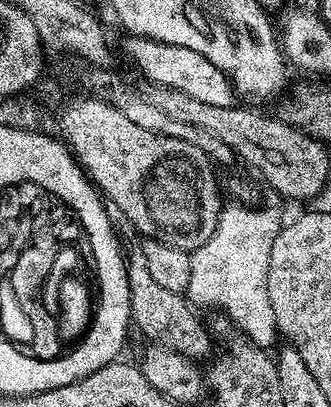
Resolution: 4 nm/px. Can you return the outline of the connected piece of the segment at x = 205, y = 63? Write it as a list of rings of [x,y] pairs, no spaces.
[[[127,34],[122,47],[130,58],[130,63],[143,75],[147,84],[168,89],[180,89],[182,93],[188,93],[192,97],[205,101],[208,105],[235,106],[236,92],[228,85],[225,73],[216,69],[208,57],[200,57],[192,49],[184,49],[184,45],[168,45],[148,37]]]

